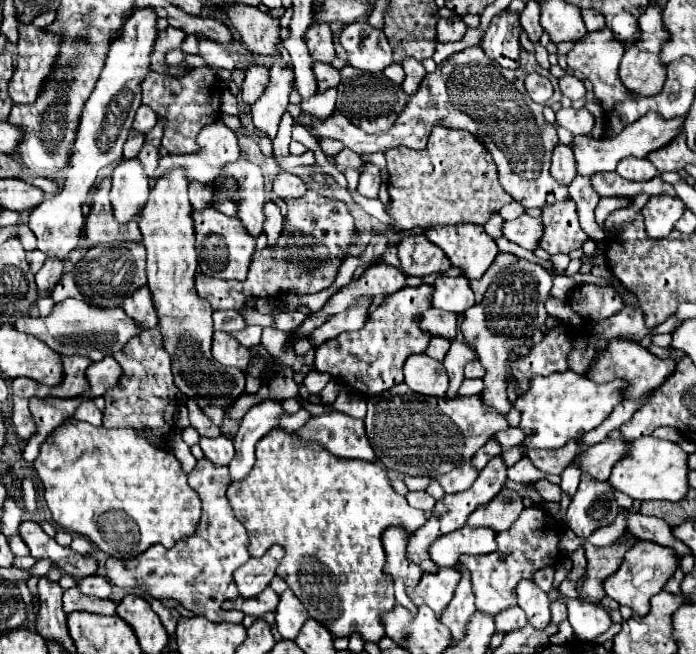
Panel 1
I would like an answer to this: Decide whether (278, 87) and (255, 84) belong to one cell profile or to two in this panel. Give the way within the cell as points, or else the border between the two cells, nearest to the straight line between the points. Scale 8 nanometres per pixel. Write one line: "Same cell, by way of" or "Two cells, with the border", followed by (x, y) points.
Two cells, with the border (251, 107), (263, 95), (265, 88), (269, 85), (270, 70)

